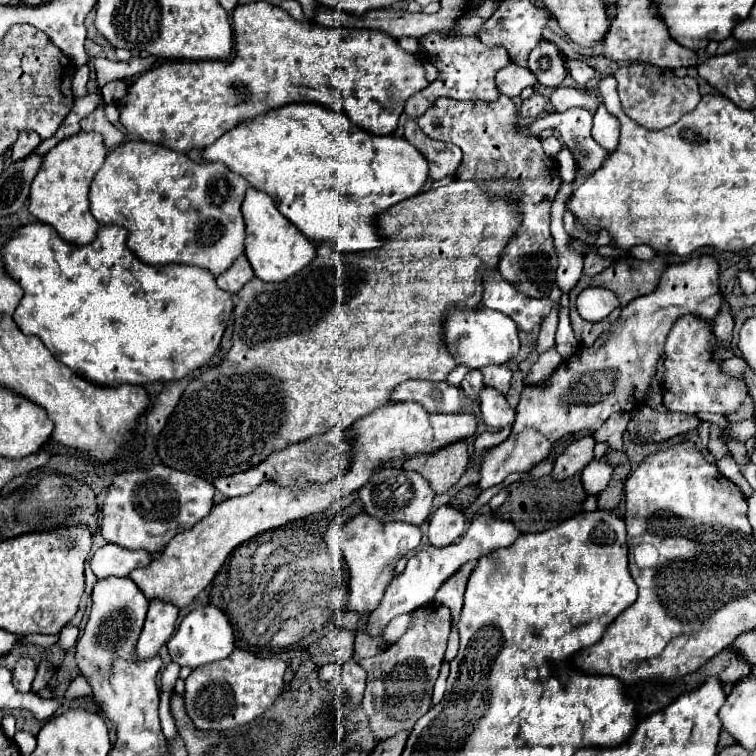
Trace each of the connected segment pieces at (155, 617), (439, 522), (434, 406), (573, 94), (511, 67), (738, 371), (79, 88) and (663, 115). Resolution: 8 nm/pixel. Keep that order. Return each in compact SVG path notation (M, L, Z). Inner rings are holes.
M161 600L151 602L143 630L139 634L139 640L135 642L133 648L133 662L149 660L159 654L159 648L173 636L175 622L177 622L179 610L171 604L165 604Z
M443 504L431 516L429 532L427 532L429 544L437 546L437 548L449 546L465 534L465 526L467 526L465 514L455 506Z
M407 380L395 388L393 402L419 402L427 412L463 412L463 392L459 386L431 380Z
M559 86L551 88L549 102L557 112L565 112L569 108L585 108L589 112L595 112L601 102L595 92L591 90L579 90L579 88L569 88L569 86Z
M511 62L503 70L499 70L497 86L499 86L501 94L515 98L521 94L523 88L537 86L537 78L535 78L535 74L531 74L529 68L523 68L523 66L519 68L515 62Z
M733 357L730 359L723 360L721 362L722 371L730 376L736 377L740 380L744 379L744 373L747 368L747 363L739 358Z
M79 66L73 78L73 94L77 98L83 98L87 94L87 82L89 82L89 66Z
M627 64L621 66L613 76L619 82L617 90L623 104L623 112L647 130L661 130L671 126L681 118L683 112L693 110L701 98L695 78L691 76L679 78L671 70L649 68L643 64Z

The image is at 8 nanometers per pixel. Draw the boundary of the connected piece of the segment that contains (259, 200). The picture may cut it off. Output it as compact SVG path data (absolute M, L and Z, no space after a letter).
M249 188L243 202L243 216L247 224L245 256L249 258L255 276L263 282L283 282L299 274L315 258L315 246L301 234L301 230L291 224L275 206L273 198L261 190Z

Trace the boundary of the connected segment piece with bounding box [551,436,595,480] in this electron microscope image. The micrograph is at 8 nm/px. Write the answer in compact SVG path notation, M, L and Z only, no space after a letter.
M589 436L571 442L571 446L567 446L561 456L557 456L553 470L551 470L551 478L565 480L577 474L581 468L585 468L593 460L593 446L595 442Z

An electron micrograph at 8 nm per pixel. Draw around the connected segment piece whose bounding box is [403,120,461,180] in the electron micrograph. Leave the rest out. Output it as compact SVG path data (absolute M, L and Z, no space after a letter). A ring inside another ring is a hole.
M407 120L405 136L409 144L413 144L429 162L429 176L433 180L441 180L447 174L455 174L457 164L461 162L461 150L455 144L445 144L433 138L427 138L415 120Z

